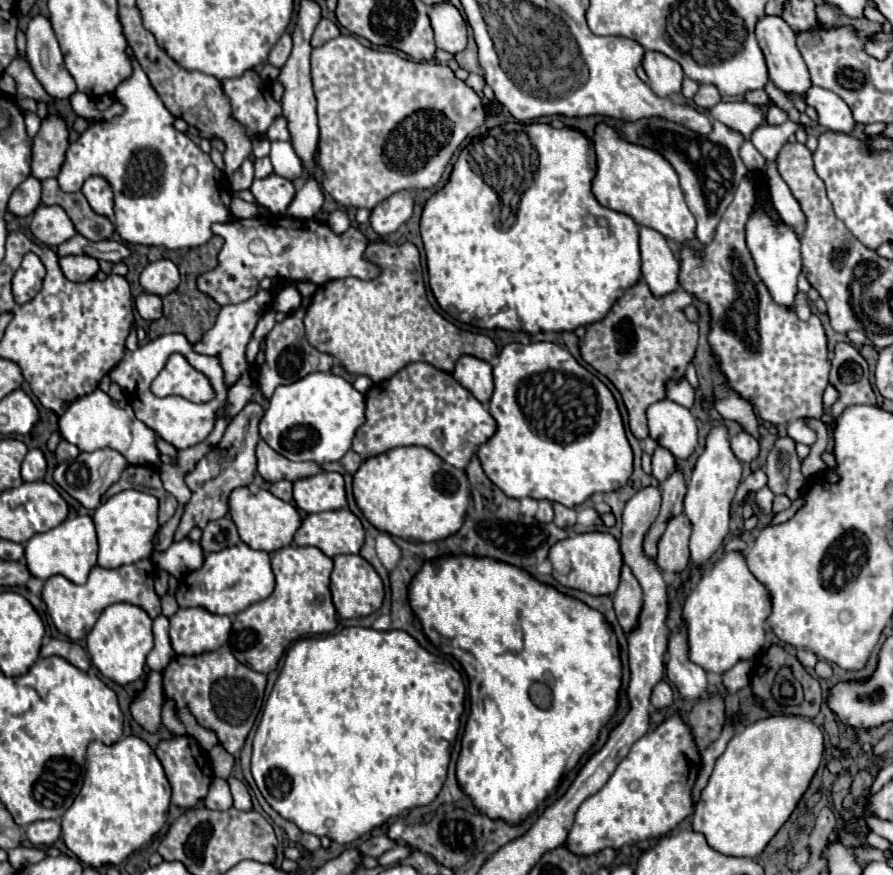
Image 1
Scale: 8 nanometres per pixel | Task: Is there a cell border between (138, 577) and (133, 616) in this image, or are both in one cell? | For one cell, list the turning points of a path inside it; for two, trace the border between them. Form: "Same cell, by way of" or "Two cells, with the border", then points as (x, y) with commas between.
Two cells, with the border (85, 639), (92, 631), (100, 614), (112, 604), (128, 603), (139, 606), (153, 619)

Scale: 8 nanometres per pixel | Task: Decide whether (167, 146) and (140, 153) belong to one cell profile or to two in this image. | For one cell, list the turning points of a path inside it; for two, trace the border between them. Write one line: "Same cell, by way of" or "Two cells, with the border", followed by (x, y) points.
Same cell, by way of (154, 147)

